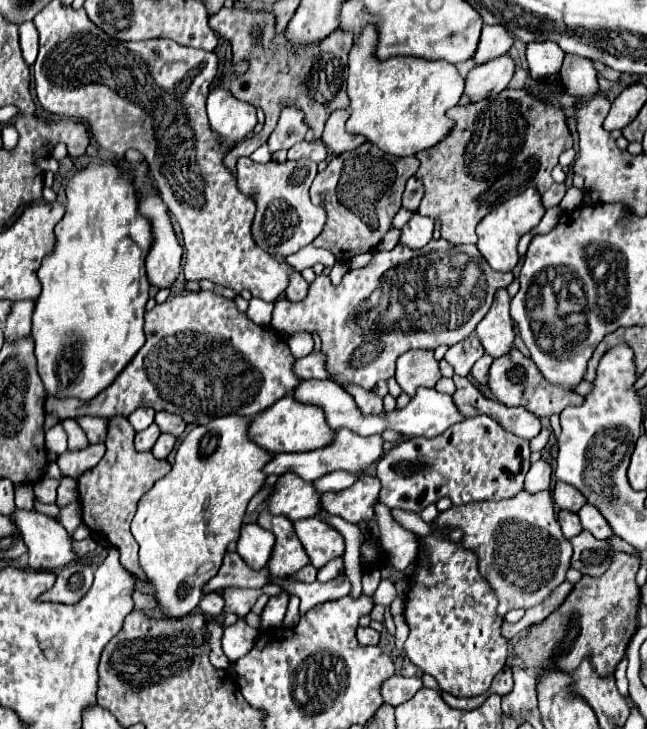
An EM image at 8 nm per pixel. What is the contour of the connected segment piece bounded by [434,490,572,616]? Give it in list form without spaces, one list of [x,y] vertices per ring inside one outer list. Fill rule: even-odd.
[[[522,490],[516,496],[498,502],[482,500],[452,506],[438,514],[434,526],[462,530],[460,544],[478,556],[480,576],[490,584],[498,598],[498,614],[506,616],[510,610],[528,610],[544,602],[554,588],[564,582],[566,570],[570,568],[572,544],[560,532],[556,512],[548,490],[536,494]]]

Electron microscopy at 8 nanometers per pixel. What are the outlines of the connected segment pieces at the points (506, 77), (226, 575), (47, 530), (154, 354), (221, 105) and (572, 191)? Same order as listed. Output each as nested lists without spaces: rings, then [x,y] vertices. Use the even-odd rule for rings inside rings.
[[[506,54],[482,66],[474,66],[466,76],[464,94],[470,98],[470,102],[484,100],[492,94],[502,92],[508,86],[512,74],[514,74],[514,60]]]
[[[236,552],[226,554],[218,574],[204,586],[204,592],[216,592],[224,588],[262,588],[272,582],[270,572],[252,570]]]
[[[14,510],[10,514],[14,526],[18,528],[26,548],[28,566],[34,570],[54,570],[66,566],[76,558],[72,552],[72,540],[66,530],[50,516],[36,510]]]
[[[188,292],[172,296],[170,300],[156,304],[150,312],[144,314],[144,332],[146,344],[138,350],[132,362],[118,374],[114,384],[110,384],[98,398],[90,402],[78,402],[78,398],[52,398],[46,396],[44,412],[62,420],[84,418],[84,416],[130,416],[140,406],[150,406],[154,410],[166,410],[182,416],[188,424],[206,424],[216,416],[254,416],[276,400],[286,396],[288,390],[294,390],[294,384],[300,378],[290,370],[294,356],[288,350],[286,340],[282,340],[272,328],[258,326],[250,322],[242,312],[236,310],[234,302],[212,292]]]
[[[214,88],[206,102],[210,130],[220,138],[220,146],[234,148],[256,126],[256,108],[238,102],[230,90]]]
[[[572,186],[572,188],[566,190],[566,196],[562,198],[560,208],[562,208],[564,212],[572,212],[572,210],[576,210],[580,204],[582,204],[582,192]]]

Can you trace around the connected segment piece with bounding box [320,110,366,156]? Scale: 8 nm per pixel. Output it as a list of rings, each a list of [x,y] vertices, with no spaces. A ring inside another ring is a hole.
[[[334,110],[334,112],[328,116],[326,126],[324,126],[324,132],[322,132],[322,138],[320,138],[320,140],[324,142],[324,146],[328,148],[328,152],[334,154],[334,156],[344,154],[344,152],[352,152],[352,150],[358,148],[362,142],[366,142],[366,138],[348,134],[348,132],[344,130],[346,118],[348,118],[348,110]]]

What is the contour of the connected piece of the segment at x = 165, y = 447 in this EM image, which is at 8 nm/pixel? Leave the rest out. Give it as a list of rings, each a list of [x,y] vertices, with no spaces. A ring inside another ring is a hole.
[[[160,434],[160,438],[156,440],[156,444],[154,444],[154,448],[152,448],[152,454],[154,454],[156,458],[164,460],[164,458],[168,458],[168,454],[172,452],[174,444],[176,444],[176,438],[174,438],[172,434]]]

